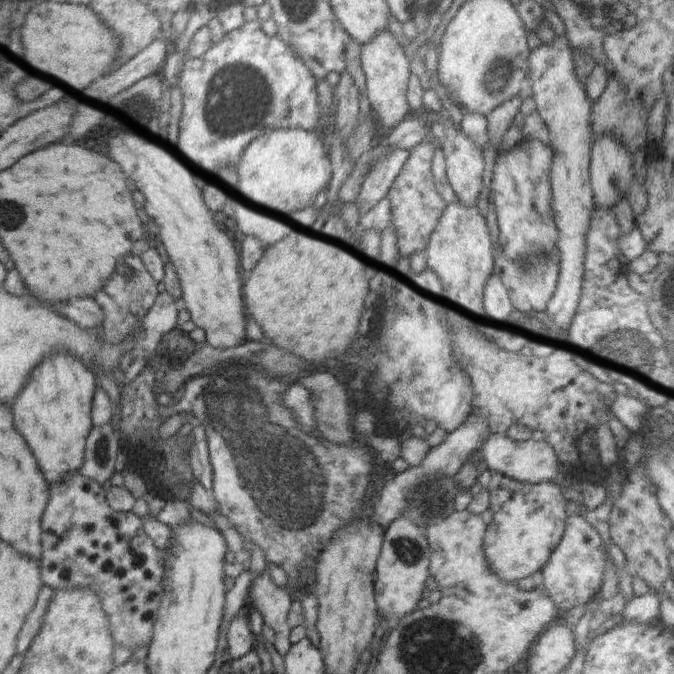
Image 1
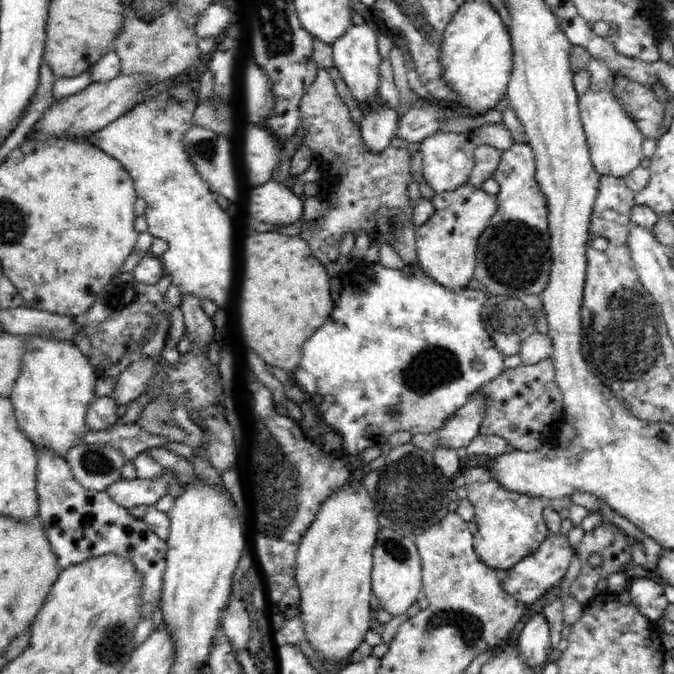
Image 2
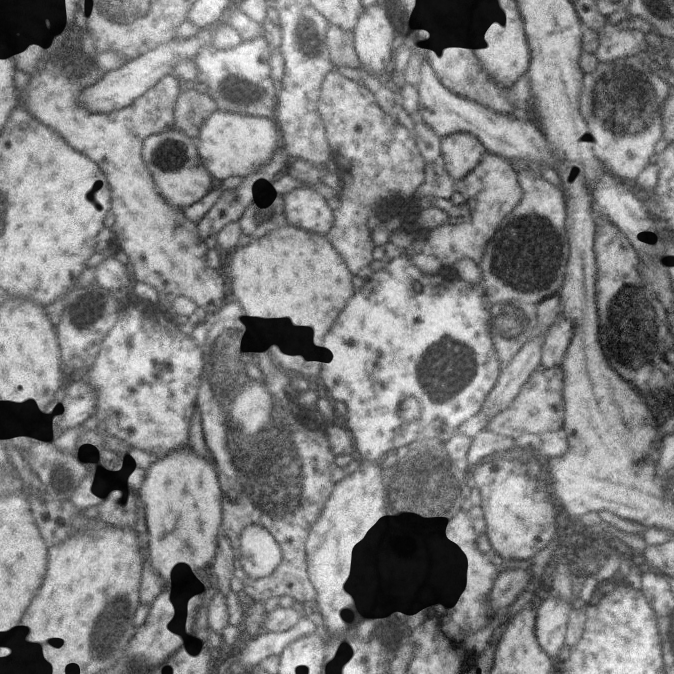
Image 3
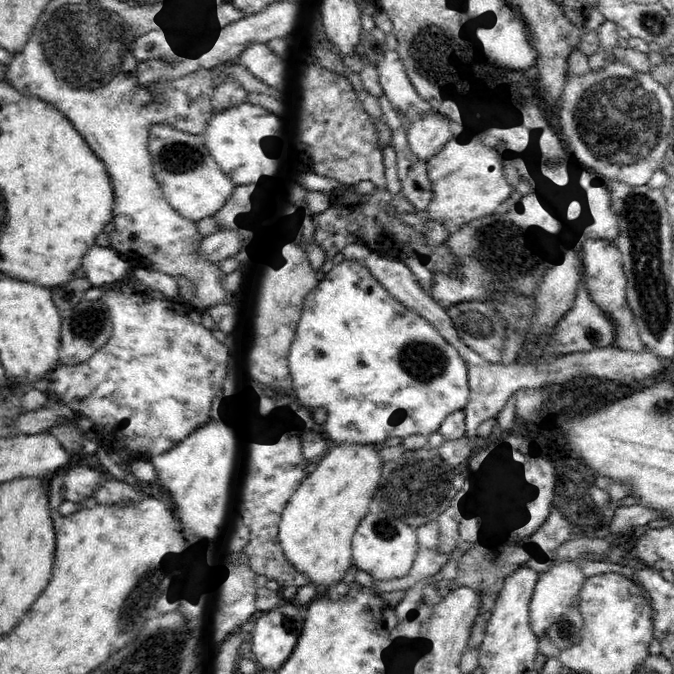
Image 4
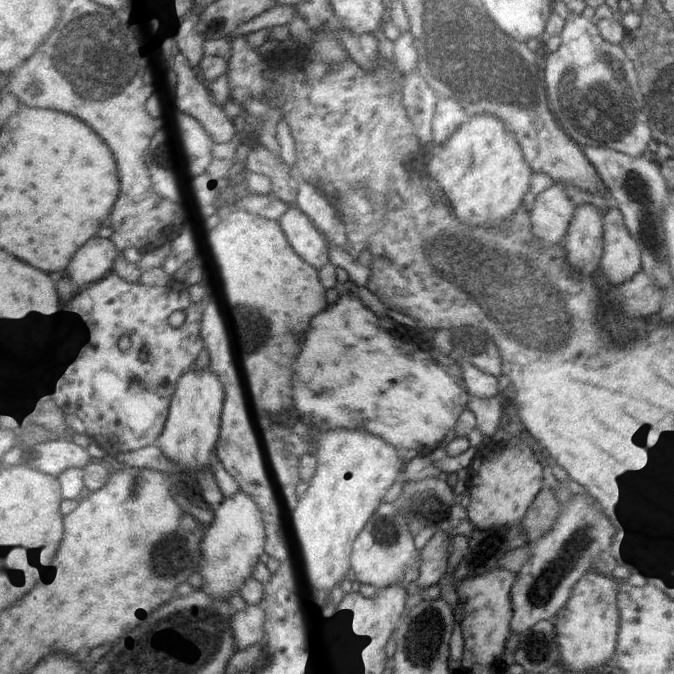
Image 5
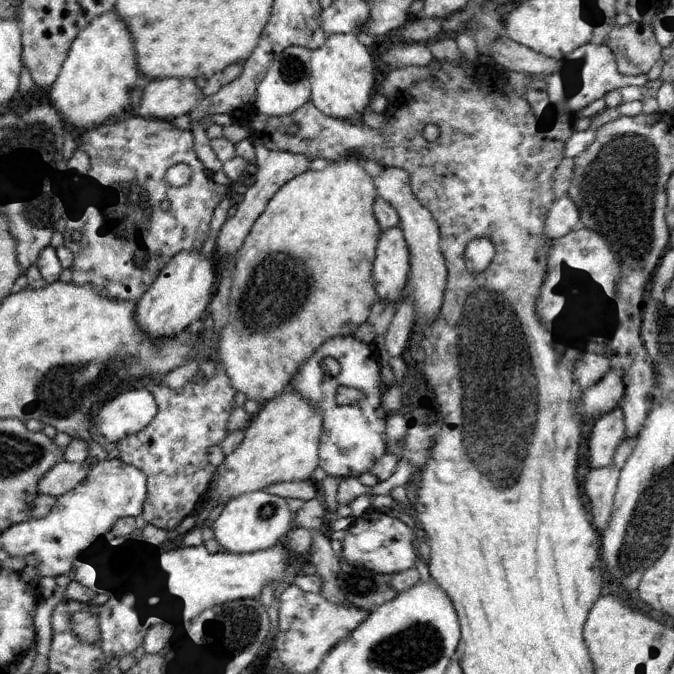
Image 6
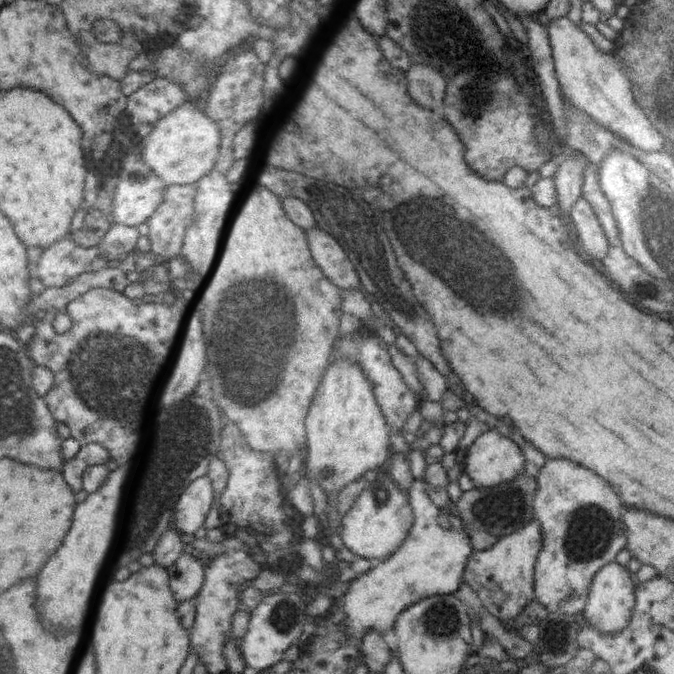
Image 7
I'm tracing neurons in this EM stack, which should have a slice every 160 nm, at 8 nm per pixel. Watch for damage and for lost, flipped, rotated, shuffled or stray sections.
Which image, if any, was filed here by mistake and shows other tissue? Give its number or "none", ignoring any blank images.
none

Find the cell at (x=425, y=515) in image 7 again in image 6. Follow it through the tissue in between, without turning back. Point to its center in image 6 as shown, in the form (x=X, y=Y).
(x=180, y=585)

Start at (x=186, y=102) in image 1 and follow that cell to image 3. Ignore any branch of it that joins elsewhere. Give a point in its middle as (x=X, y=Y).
(x=238, y=81)

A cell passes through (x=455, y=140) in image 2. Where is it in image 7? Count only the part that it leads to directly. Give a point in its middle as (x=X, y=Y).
(x=427, y=85)

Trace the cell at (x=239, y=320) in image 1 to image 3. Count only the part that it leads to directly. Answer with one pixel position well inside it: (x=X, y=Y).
(x=164, y=249)

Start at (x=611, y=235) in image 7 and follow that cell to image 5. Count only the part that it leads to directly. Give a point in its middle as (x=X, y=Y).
(x=461, y=50)

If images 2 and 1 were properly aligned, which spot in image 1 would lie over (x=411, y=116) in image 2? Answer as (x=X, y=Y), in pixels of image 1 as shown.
(x=429, y=105)

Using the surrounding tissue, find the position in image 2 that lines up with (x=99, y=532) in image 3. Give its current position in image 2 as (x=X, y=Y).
(x=116, y=531)

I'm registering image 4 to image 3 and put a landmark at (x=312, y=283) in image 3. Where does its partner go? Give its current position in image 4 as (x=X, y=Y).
(x=275, y=280)

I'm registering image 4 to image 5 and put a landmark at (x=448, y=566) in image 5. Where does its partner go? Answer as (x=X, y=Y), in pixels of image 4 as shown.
(x=460, y=555)

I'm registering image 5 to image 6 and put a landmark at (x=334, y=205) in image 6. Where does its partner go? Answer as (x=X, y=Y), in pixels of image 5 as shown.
(x=236, y=237)

